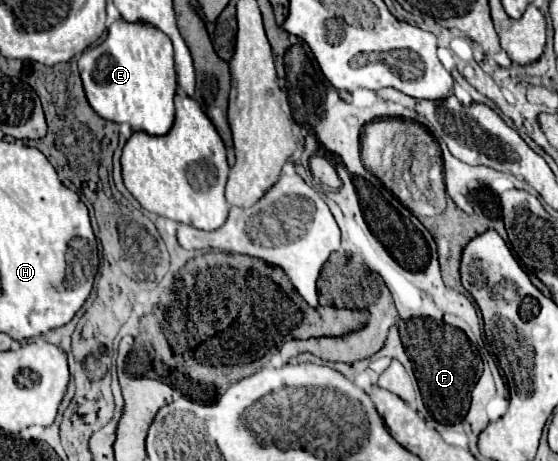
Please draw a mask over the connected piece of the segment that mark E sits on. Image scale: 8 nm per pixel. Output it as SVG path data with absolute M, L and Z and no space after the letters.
M118 20L110 26L108 38L102 44L98 44L96 48L88 48L86 54L80 56L78 70L88 104L92 106L92 110L96 110L96 114L100 114L100 118L116 124L126 122L134 132L146 132L150 136L164 136L172 128L174 96L178 90L176 72L174 72L174 50L170 38L160 30L146 24L130 24Z

